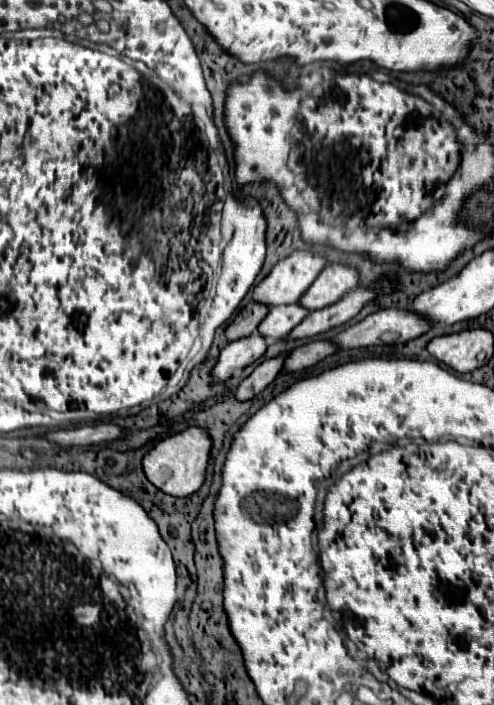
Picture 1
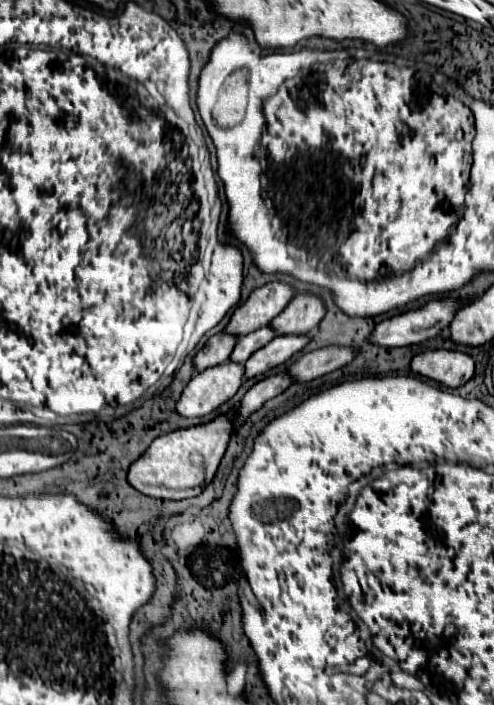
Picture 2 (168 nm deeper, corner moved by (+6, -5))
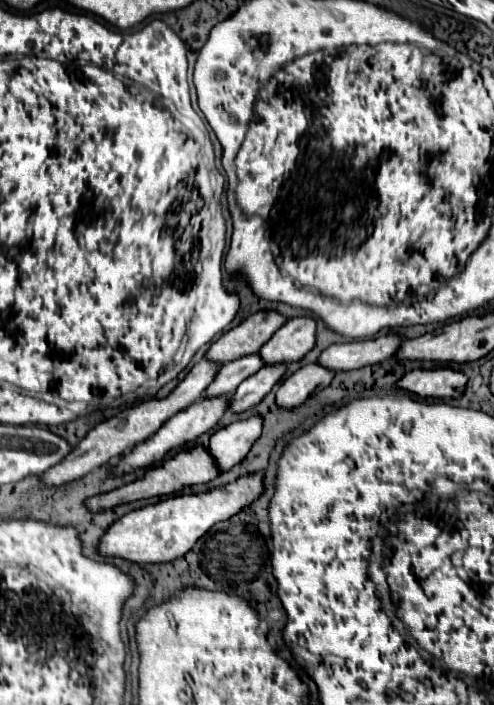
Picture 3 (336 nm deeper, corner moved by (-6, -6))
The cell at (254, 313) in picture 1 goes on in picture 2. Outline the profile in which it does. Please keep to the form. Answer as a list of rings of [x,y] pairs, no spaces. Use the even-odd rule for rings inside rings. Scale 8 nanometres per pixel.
[[[218,332],[218,334],[210,336],[208,342],[204,344],[204,348],[194,358],[194,364],[196,364],[198,372],[204,370],[204,368],[210,368],[210,366],[226,362],[230,358],[236,342],[238,342],[238,336],[228,334],[228,332]]]

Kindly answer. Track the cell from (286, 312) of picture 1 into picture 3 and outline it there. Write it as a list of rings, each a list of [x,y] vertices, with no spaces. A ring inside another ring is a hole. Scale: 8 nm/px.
[[[248,355],[244,359],[236,359],[232,363],[226,363],[218,369],[214,381],[204,391],[206,399],[212,397],[228,397],[244,379],[248,379],[252,373],[256,373],[262,367],[262,359],[258,355]]]

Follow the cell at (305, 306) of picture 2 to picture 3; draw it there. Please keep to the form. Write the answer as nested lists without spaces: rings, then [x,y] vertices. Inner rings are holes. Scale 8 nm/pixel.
[[[296,317],[284,323],[268,343],[258,351],[264,365],[300,361],[316,343],[316,321],[310,317]]]

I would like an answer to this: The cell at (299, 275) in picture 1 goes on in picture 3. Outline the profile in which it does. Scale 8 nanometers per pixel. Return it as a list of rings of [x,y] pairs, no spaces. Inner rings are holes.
[[[258,311],[242,321],[238,327],[224,333],[208,351],[206,359],[218,365],[236,361],[244,355],[258,353],[260,347],[274,335],[274,331],[284,323],[284,317],[276,311]]]

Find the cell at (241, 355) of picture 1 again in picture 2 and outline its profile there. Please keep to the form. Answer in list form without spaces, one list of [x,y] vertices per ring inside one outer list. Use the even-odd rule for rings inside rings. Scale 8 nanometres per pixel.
[[[232,360],[222,362],[220,366],[212,366],[212,368],[208,368],[208,370],[198,372],[198,374],[188,382],[188,386],[186,386],[184,392],[182,392],[182,398],[180,398],[178,406],[176,406],[178,414],[188,416],[188,418],[190,418],[190,416],[206,416],[206,414],[210,414],[212,410],[216,410],[220,404],[224,404],[228,398],[232,398],[232,396],[236,394],[236,390],[240,388],[240,384],[242,384],[242,380],[244,380],[244,374],[246,374],[244,364],[232,362]]]

